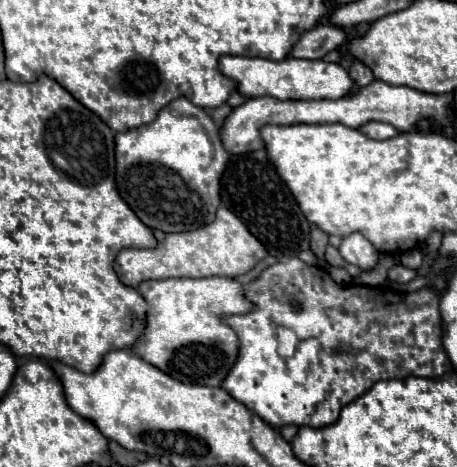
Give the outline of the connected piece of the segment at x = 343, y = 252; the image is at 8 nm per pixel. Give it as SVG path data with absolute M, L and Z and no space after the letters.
M362 234L346 236L340 246L340 256L360 270L372 270L378 262L378 250Z

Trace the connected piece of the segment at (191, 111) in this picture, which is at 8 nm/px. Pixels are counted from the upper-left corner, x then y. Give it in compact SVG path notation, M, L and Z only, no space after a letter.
M184 96L164 106L152 122L116 134L116 190L132 212L152 230L186 232L210 224L220 206L220 176L226 162L228 152L220 142L216 124L200 106L194 106Z

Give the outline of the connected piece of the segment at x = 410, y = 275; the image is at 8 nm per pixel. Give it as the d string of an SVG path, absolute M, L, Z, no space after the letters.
M401 264L393 266L388 272L389 280L399 284L410 282L416 275L417 272L415 270L408 269Z

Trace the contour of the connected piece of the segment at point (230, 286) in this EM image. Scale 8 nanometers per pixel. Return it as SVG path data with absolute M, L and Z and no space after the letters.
M168 278L168 280L146 280L138 284L138 292L148 304L146 310L146 328L142 336L130 348L134 356L140 356L144 362L156 366L164 374L180 380L184 384L204 384L220 386L226 378L230 366L238 356L238 338L224 324L224 318L230 314L246 314L254 306L244 296L244 288L234 278Z

